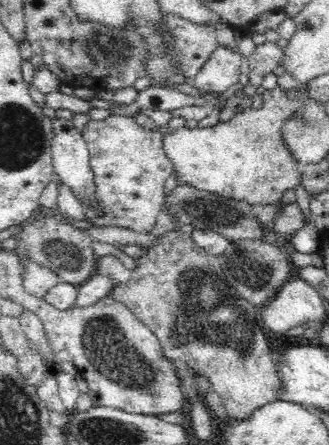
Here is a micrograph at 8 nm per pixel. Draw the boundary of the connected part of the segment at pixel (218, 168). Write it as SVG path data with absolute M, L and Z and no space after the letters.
M280 87L266 90L250 109L244 109L229 122L212 128L178 128L163 136L163 149L172 161L178 185L224 195L252 204L278 204L286 191L302 184L301 164L290 154L283 139L283 127L305 103L288 97Z

